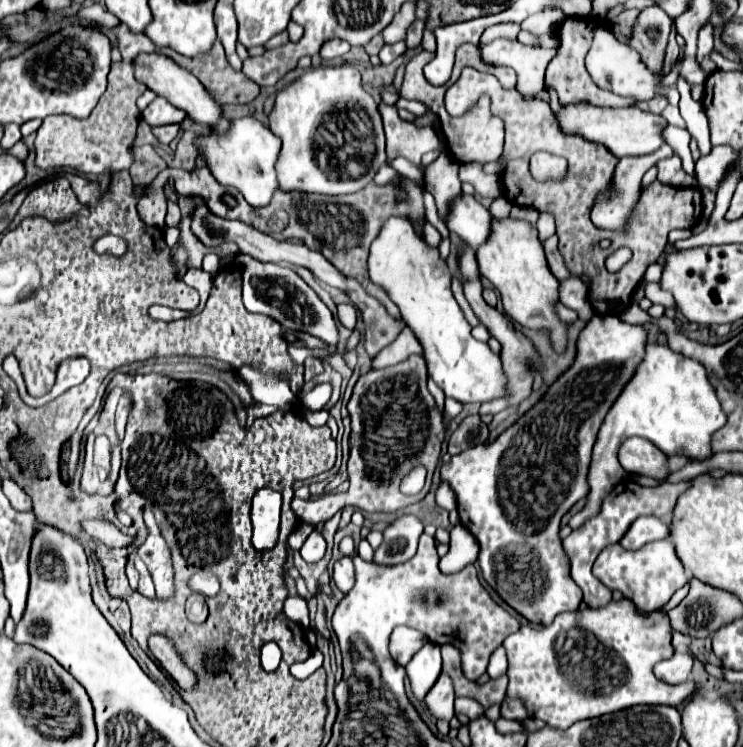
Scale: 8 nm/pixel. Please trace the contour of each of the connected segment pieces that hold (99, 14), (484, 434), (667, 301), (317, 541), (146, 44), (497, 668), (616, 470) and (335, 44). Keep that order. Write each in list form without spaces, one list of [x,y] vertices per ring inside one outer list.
[[[92,5],[92,7],[82,9],[80,17],[88,17],[88,19],[92,19],[94,23],[98,23],[104,29],[114,29],[120,25],[120,19],[116,19],[116,16],[108,13],[106,9],[102,9],[100,5]]]
[[[472,415],[472,417],[466,417],[458,425],[458,429],[450,435],[448,453],[456,455],[456,453],[462,453],[464,449],[468,449],[472,445],[480,445],[486,441],[488,441],[488,425],[482,423],[478,415]]]
[[[648,283],[648,285],[644,287],[644,293],[646,293],[646,297],[648,297],[652,303],[658,303],[658,305],[664,305],[664,307],[676,307],[674,297],[672,297],[668,291],[664,291],[664,289],[660,287],[660,283]]]
[[[314,531],[306,541],[304,541],[304,545],[302,545],[302,549],[300,549],[300,557],[306,561],[306,563],[316,563],[316,561],[320,561],[322,557],[324,557],[324,553],[326,553],[326,541],[320,533],[320,531]]]
[[[124,23],[118,27],[118,43],[124,61],[132,61],[140,53],[156,51],[154,43],[144,33],[132,33]]]
[[[498,647],[492,655],[490,655],[490,665],[488,665],[488,675],[490,679],[498,679],[506,673],[506,667],[508,667],[508,661],[506,661],[506,651],[504,647]]]
[[[650,341],[646,345],[644,359],[636,367],[636,373],[624,385],[622,393],[618,395],[618,399],[614,401],[614,405],[602,421],[602,427],[592,449],[592,463],[588,469],[586,505],[570,519],[568,525],[572,529],[578,529],[586,519],[598,515],[604,497],[616,487],[616,483],[628,477],[616,461],[616,453],[624,437],[644,437],[666,455],[684,453],[694,461],[702,461],[712,455],[712,433],[720,429],[724,423],[726,415],[720,409],[718,397],[708,381],[706,369],[698,361],[674,353],[670,347]]]
[[[330,39],[322,45],[320,49],[320,57],[330,61],[330,59],[336,59],[336,57],[342,57],[350,51],[350,45],[346,41],[340,41],[340,39]]]

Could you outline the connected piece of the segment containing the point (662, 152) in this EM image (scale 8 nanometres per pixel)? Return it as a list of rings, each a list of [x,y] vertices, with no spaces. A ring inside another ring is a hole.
[[[662,145],[658,151],[654,153],[648,153],[648,155],[640,155],[640,157],[622,157],[616,165],[616,171],[614,171],[614,183],[610,187],[608,193],[600,195],[594,209],[592,209],[592,223],[596,227],[602,227],[602,229],[622,229],[626,219],[628,219],[628,213],[634,209],[638,197],[640,197],[640,189],[642,189],[642,175],[652,167],[656,165],[660,159],[668,159],[672,157],[672,149],[668,145]]]

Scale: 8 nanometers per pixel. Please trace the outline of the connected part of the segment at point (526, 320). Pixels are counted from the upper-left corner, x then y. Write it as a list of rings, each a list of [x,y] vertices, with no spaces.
[[[492,217],[490,225],[492,229],[488,239],[476,251],[482,277],[486,277],[500,291],[504,311],[510,319],[530,329],[550,329],[552,345],[558,353],[562,353],[566,345],[566,325],[558,319],[554,311],[554,303],[558,301],[558,279],[548,269],[536,227],[528,221],[520,221],[514,217]]]

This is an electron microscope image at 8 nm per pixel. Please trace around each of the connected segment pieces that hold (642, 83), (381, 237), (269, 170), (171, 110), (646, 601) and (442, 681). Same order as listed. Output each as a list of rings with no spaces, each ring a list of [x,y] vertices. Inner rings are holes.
[[[604,25],[594,29],[594,41],[592,41],[592,47],[590,47],[588,55],[586,55],[586,69],[588,69],[590,77],[592,77],[592,81],[600,89],[612,91],[614,95],[620,95],[620,97],[634,99],[634,103],[632,103],[634,107],[638,107],[638,103],[642,103],[642,101],[654,99],[652,81],[650,81],[652,71],[648,71],[644,61],[636,53],[636,49],[632,49],[626,43],[620,43]]]
[[[388,217],[370,245],[368,275],[380,285],[388,297],[398,305],[404,323],[414,331],[422,345],[430,379],[460,403],[484,403],[504,395],[502,361],[488,343],[476,341],[470,335],[470,325],[464,319],[450,291],[450,271],[438,249],[430,247],[404,217]]]
[[[254,117],[230,119],[226,133],[210,131],[208,135],[196,137],[194,145],[220,185],[236,187],[250,205],[268,205],[268,199],[272,199],[272,193],[278,189],[274,161],[280,153],[280,139],[266,125]]]
[[[156,97],[144,111],[142,117],[148,125],[156,127],[156,125],[168,125],[168,123],[180,123],[186,113],[182,109],[176,109],[174,105],[170,105],[164,97]]]
[[[670,539],[648,543],[636,551],[626,551],[618,543],[608,545],[602,549],[602,553],[598,555],[598,559],[594,563],[594,575],[608,589],[618,589],[624,597],[632,599],[640,609],[646,609],[646,611],[664,607],[666,601],[670,599],[670,595],[674,595],[674,591],[680,589],[682,585],[686,585],[686,581],[688,581],[688,575],[682,567],[680,559],[676,557],[676,551],[674,551],[674,545],[670,543]]]
[[[444,673],[440,675],[436,685],[424,697],[424,703],[436,719],[450,721],[454,717],[454,693],[452,693],[452,681],[448,675]]]

